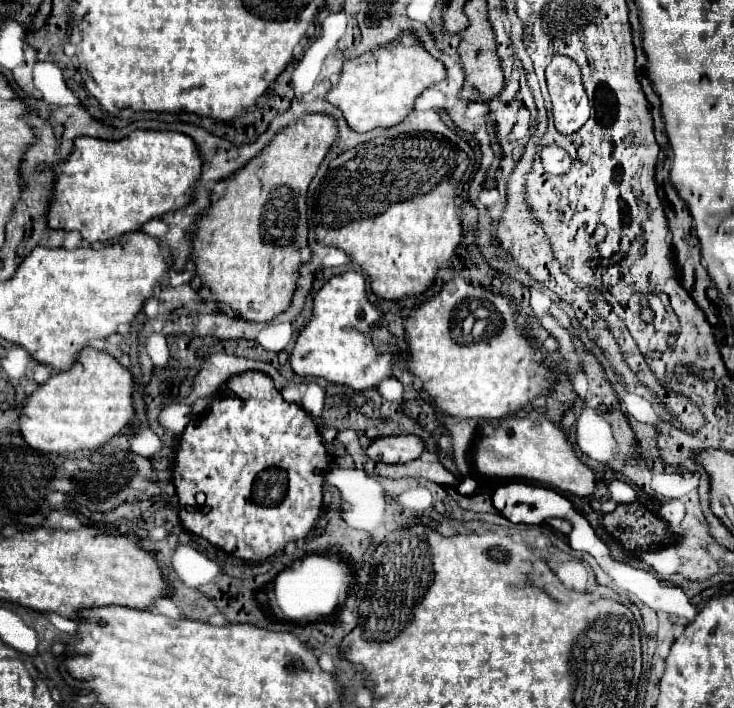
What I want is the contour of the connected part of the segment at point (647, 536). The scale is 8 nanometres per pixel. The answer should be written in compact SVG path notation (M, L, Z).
M622 503L604 517L606 531L630 551L658 551L680 541L680 535L670 533L656 511L642 503Z

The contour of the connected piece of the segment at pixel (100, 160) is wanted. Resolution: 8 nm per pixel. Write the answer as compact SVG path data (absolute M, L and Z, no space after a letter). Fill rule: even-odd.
M134 131L122 141L78 137L74 145L76 149L72 151L72 155L56 165L58 173L54 189L54 207L48 213L48 225L66 231L80 231L82 237L90 243L114 241L118 237L124 237L126 233L140 231L142 225L154 217L184 209L192 201L196 183L202 175L202 161L198 149L194 149L194 141L190 141L190 137L186 137L184 133Z

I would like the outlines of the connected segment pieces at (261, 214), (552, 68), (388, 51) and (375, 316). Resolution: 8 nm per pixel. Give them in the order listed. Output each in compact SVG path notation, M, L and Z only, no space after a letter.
M326 113L306 115L294 133L286 133L284 127L262 153L228 179L226 193L198 219L192 253L196 271L236 315L268 323L292 305L302 265L294 243L308 243L308 185L336 141L338 121Z
M556 55L546 69L546 81L556 129L560 133L574 133L590 117L590 101L578 63L568 55Z
M402 33L388 47L366 51L358 59L346 61L338 85L330 89L326 99L340 107L348 125L358 131L376 127L394 127L402 123L414 109L416 99L424 89L446 79L446 67L434 59L414 33Z
M346 271L340 275L334 275L326 285L316 293L314 297L314 309L310 323L302 329L300 337L296 339L294 351L290 355L292 369L298 375L312 375L312 377L324 377L332 383L348 385L354 391L366 391L378 387L384 379L392 377L392 367L398 359L398 347L396 347L396 335L388 331L388 323L384 321L384 313L368 301L366 295L366 279L356 271Z

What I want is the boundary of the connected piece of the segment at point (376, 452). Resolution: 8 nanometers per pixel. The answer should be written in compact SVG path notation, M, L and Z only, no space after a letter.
M390 435L376 439L366 449L366 455L382 463L408 463L420 459L424 451L426 445L416 435Z

